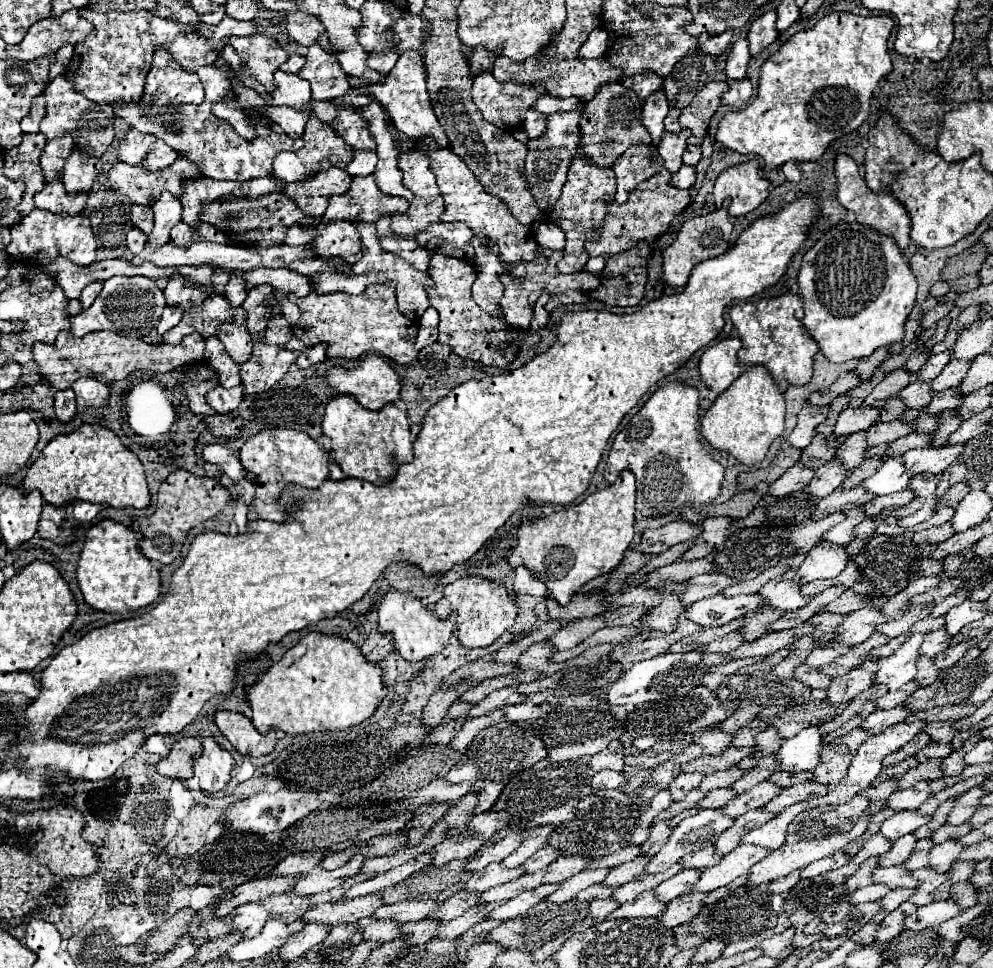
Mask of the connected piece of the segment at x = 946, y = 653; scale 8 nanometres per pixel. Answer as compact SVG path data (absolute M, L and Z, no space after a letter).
M973 638L973 640L961 640L961 642L957 642L955 646L951 646L951 648L947 648L947 650L943 650L941 654L937 654L933 660L935 660L935 666L937 668L949 668L949 666L953 666L969 648L973 648L977 644L977 640Z

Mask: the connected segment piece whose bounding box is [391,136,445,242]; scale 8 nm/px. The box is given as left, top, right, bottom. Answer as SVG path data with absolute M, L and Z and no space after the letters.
M421 136L421 138L409 138L413 142L413 148L409 150L399 150L399 170L403 172L403 186L409 188L413 192L413 200L411 206L405 214L391 214L391 232L399 238L405 240L415 240L417 242L417 230L425 230L429 224L433 222L441 222L439 216L443 214L445 206L443 206L443 196L435 184L435 174L429 168L429 150L433 150L431 138L429 136Z

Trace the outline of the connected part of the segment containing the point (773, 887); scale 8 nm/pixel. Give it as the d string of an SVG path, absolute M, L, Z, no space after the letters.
M796 870L791 872L787 876L781 877L778 880L772 882L768 890L774 894L782 894L790 892L791 888L797 884L800 880L800 871Z

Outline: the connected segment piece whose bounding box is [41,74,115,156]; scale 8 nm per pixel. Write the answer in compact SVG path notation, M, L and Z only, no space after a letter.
M63 74L47 84L47 88L43 92L43 98L45 98L47 114L41 120L41 132L47 138L63 136L63 132L75 132L75 142L93 150L93 152L87 152L87 154L103 156L103 152L107 150L107 146L111 144L111 140L115 136L115 128L113 128L115 114L113 114L109 104L97 104L97 102L85 98L81 92L75 90L75 86Z

